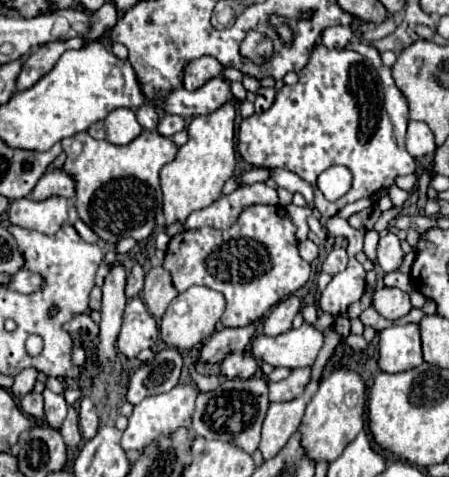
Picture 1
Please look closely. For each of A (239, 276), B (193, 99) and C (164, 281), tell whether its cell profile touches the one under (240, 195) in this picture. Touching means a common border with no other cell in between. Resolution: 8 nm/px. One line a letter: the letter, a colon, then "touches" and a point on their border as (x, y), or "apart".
A: touches (235, 220)
B: apart
C: apart

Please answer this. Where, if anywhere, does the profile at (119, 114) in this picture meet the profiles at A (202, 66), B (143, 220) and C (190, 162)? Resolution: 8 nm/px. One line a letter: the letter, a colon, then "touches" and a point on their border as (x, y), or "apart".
A: apart
B: touches (110, 141)
C: apart

